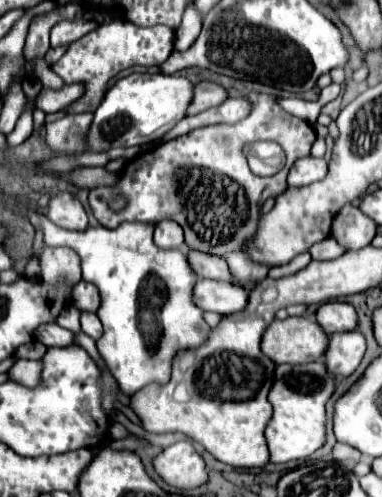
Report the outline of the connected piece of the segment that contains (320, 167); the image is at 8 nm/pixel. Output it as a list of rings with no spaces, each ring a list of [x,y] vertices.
[[[301,158],[293,164],[289,172],[289,186],[307,186],[327,176],[327,160],[325,158]]]

